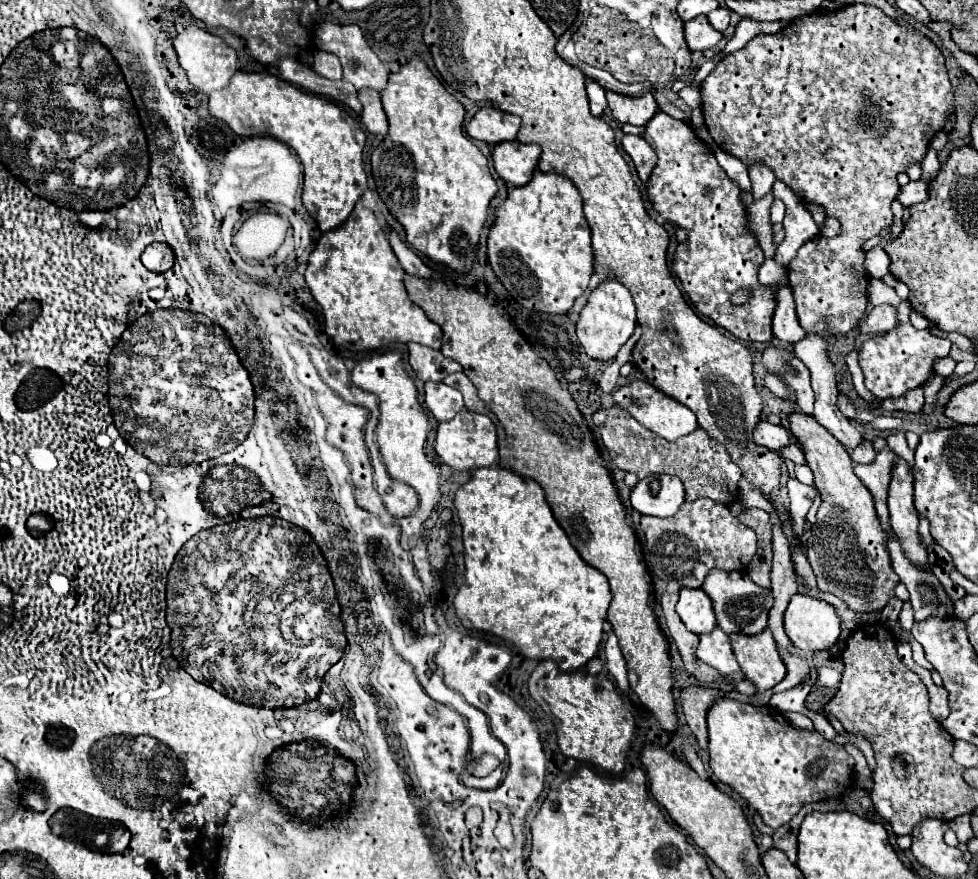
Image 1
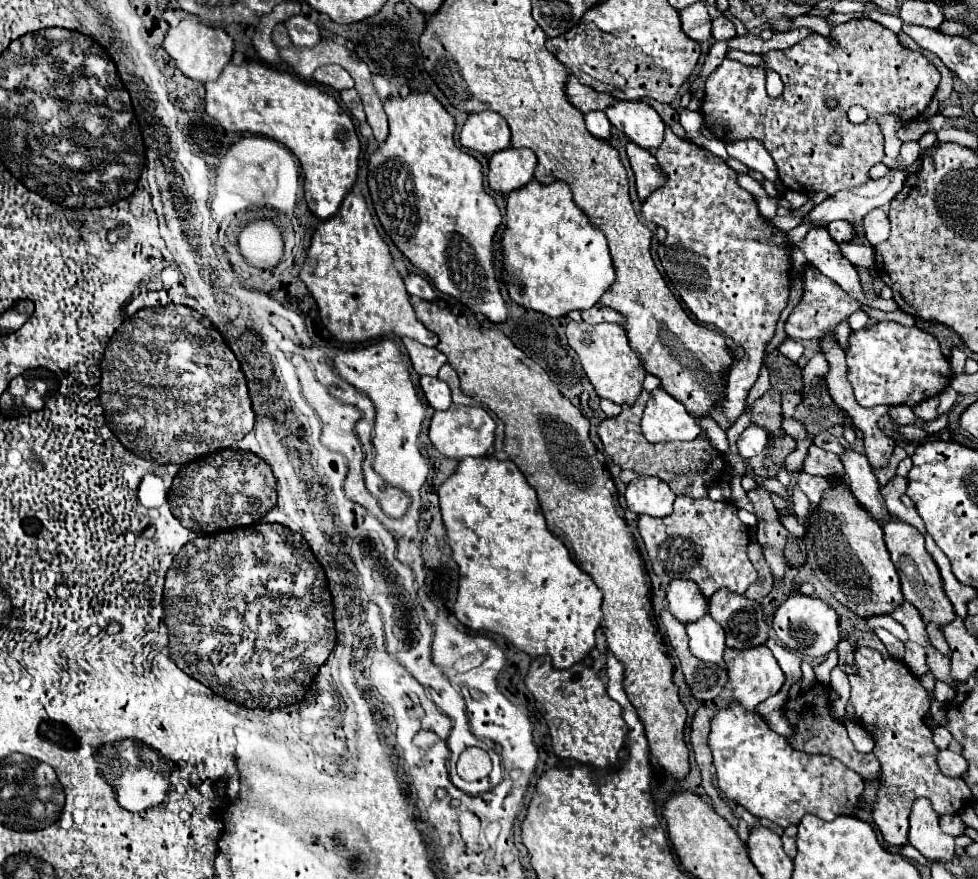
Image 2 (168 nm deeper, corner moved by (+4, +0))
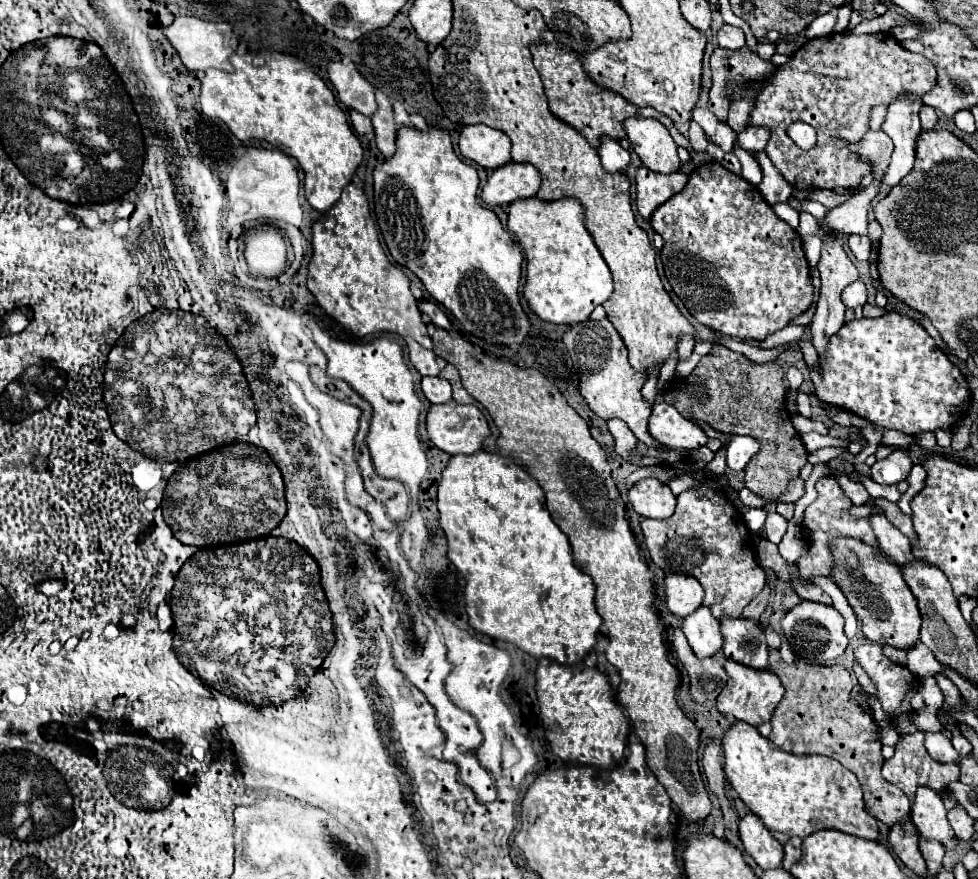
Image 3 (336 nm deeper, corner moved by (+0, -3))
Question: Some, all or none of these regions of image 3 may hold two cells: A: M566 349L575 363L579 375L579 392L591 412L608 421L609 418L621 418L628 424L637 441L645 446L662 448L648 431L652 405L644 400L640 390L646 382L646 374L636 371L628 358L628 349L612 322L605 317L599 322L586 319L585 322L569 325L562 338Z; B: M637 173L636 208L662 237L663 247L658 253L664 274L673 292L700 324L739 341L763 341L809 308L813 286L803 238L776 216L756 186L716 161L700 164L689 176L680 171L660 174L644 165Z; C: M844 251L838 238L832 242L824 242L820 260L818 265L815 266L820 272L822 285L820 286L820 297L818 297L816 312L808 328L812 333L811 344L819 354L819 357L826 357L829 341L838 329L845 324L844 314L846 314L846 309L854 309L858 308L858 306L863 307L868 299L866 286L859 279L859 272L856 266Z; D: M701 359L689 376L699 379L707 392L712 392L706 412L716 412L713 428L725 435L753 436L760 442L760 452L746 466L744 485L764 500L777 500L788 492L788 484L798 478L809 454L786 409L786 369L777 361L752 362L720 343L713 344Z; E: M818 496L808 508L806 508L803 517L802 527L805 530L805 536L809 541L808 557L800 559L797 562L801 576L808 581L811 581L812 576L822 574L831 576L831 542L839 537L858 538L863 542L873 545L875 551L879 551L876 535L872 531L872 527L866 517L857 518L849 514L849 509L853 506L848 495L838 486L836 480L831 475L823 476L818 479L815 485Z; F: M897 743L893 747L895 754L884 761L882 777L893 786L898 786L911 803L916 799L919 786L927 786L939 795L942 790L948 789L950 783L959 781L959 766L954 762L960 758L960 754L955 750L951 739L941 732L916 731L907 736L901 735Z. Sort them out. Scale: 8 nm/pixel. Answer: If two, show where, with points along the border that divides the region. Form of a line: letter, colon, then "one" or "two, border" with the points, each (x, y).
A: one
B: two, border (689, 176), (683, 187), (664, 201), (651, 214), (649, 219)
C: two, border (858, 279), (852, 281), (840, 294), (846, 308)
D: one
E: one
F: two, border (925, 733), (924, 745), (927, 753), (933, 759), (944, 764), (954, 763)

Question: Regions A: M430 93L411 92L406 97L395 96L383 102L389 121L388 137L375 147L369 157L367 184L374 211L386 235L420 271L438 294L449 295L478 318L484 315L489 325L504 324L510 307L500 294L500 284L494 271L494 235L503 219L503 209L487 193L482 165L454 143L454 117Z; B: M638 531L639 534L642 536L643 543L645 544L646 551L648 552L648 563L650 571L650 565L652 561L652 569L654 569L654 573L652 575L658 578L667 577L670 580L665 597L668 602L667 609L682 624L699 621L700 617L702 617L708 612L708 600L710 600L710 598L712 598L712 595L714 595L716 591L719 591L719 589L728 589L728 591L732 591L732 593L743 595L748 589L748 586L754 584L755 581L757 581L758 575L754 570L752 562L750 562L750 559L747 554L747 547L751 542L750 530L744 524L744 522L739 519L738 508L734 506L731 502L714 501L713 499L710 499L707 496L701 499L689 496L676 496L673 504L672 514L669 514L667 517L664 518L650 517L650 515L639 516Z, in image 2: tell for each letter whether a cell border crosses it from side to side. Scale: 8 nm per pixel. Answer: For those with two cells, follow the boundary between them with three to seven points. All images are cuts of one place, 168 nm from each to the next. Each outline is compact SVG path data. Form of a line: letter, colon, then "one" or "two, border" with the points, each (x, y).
A: one
B: two, border (670, 580), (683, 577), (691, 579), (707, 600)

